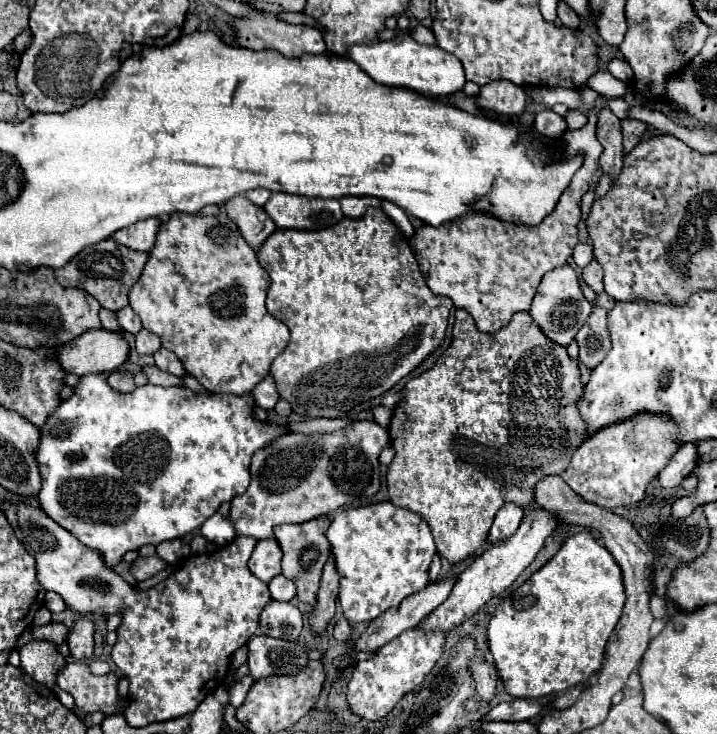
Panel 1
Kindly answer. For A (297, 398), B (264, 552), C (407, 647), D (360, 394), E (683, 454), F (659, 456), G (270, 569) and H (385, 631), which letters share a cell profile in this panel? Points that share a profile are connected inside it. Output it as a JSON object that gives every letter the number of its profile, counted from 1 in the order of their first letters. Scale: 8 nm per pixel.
{"A":1,"B":2,"C":3,"D":1,"E":4,"F":5,"G":2,"H":6}

